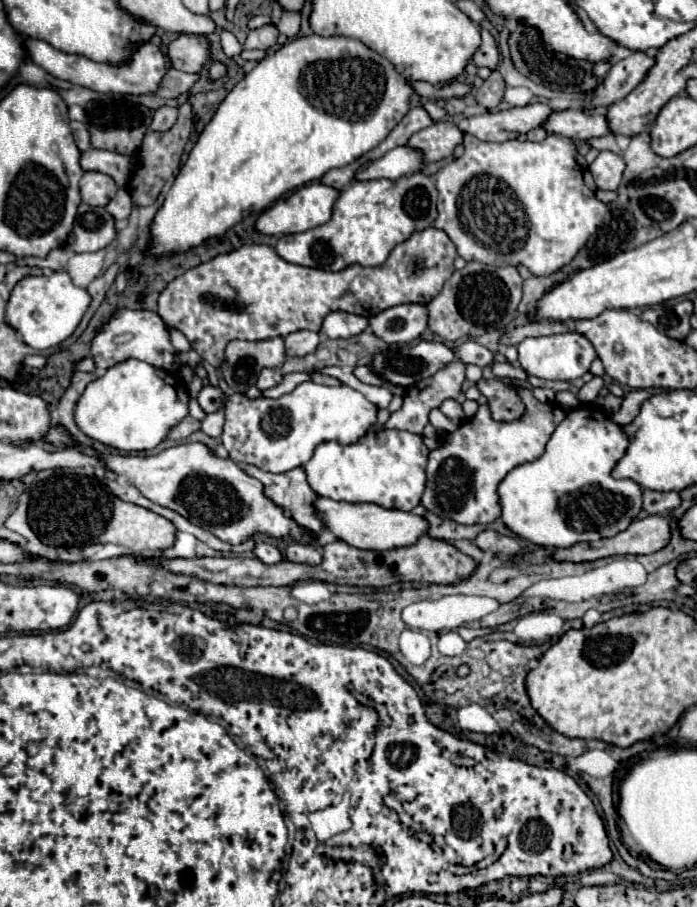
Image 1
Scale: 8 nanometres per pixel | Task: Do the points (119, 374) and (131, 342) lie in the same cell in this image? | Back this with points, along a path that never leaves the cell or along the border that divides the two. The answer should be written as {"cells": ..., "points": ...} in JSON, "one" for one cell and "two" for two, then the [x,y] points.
{"cells":"two","points":[[99,374],[131,358],[145,361],[149,365],[163,369],[171,374]]}

